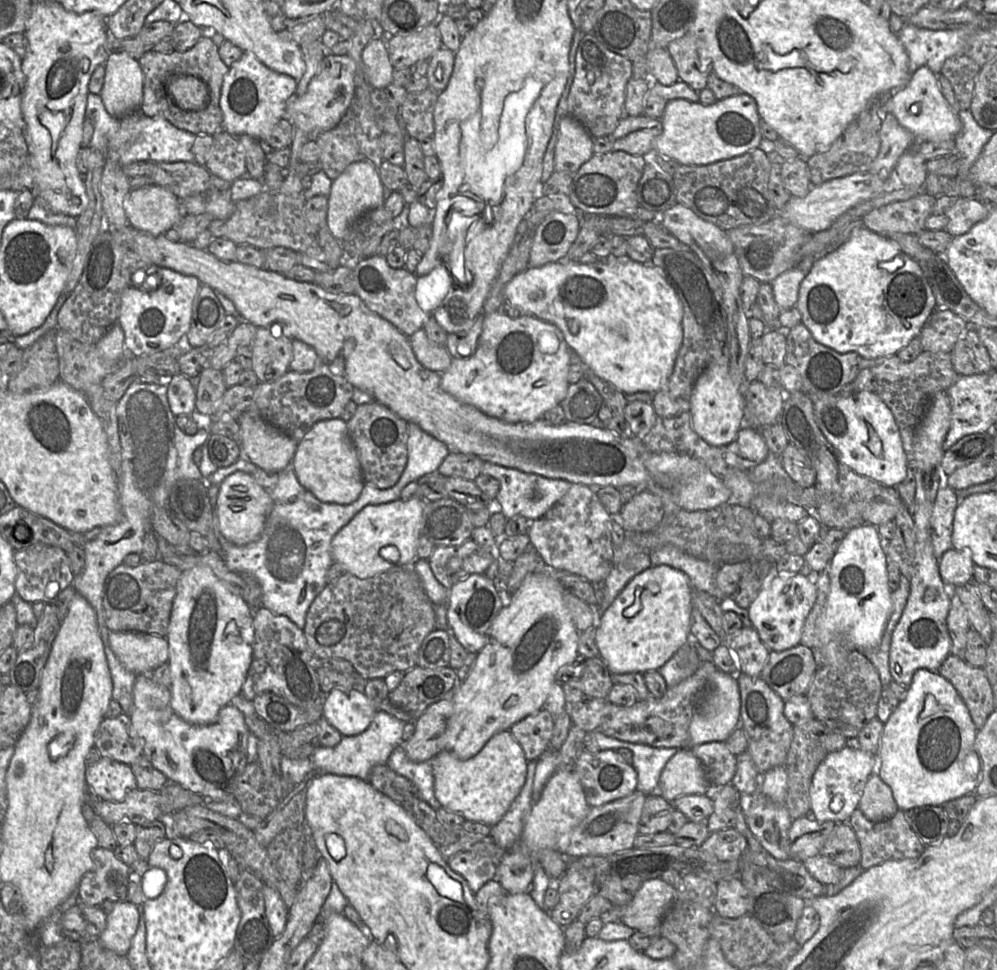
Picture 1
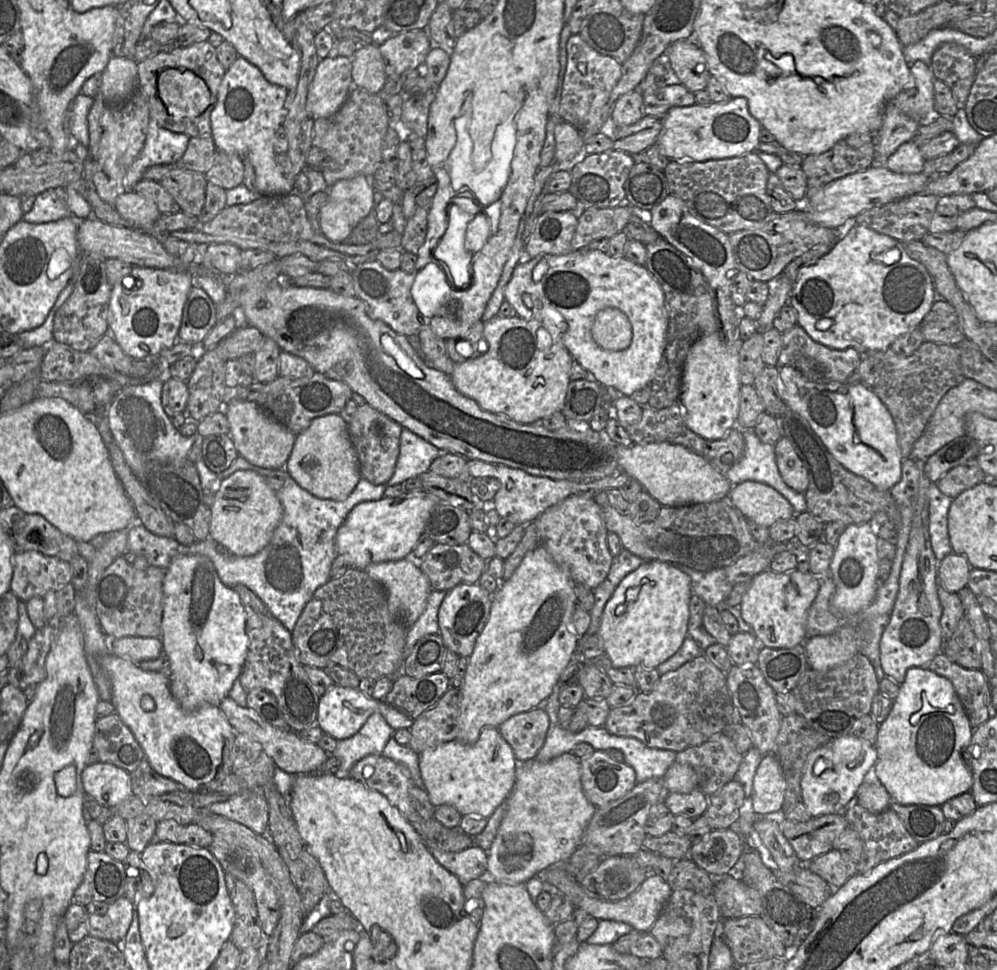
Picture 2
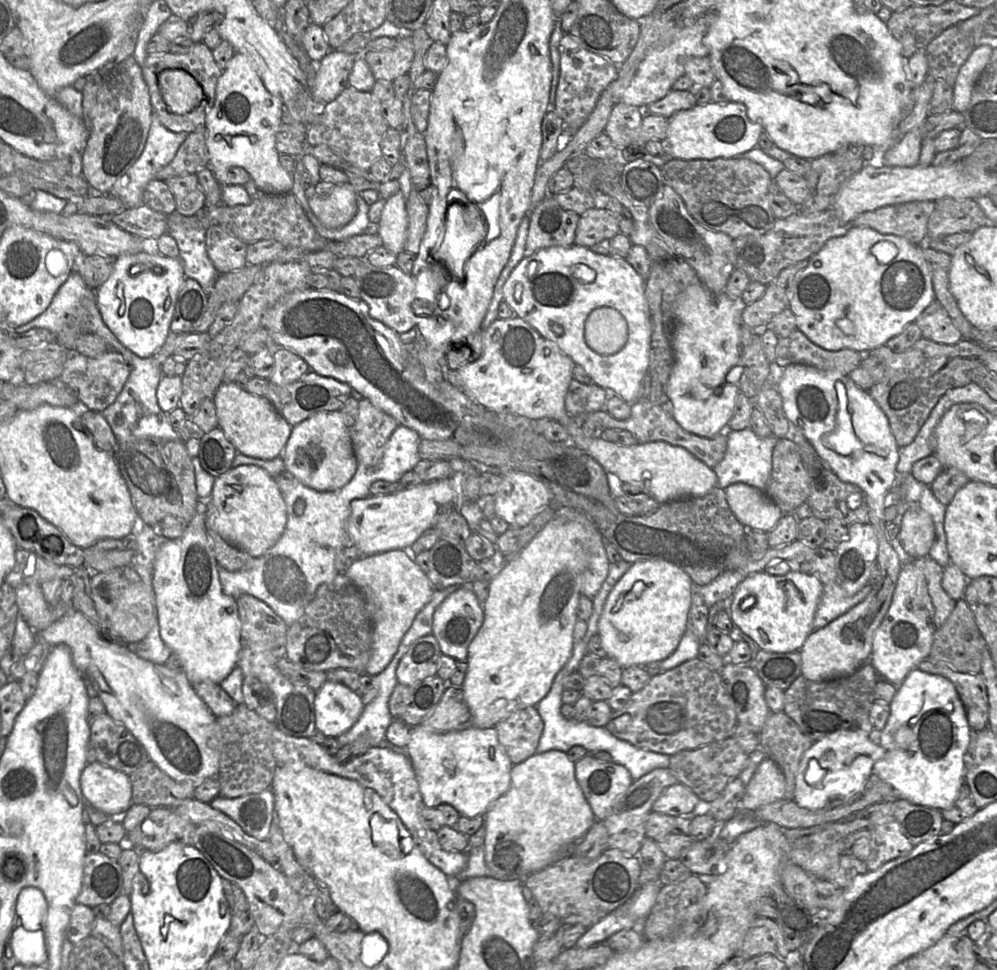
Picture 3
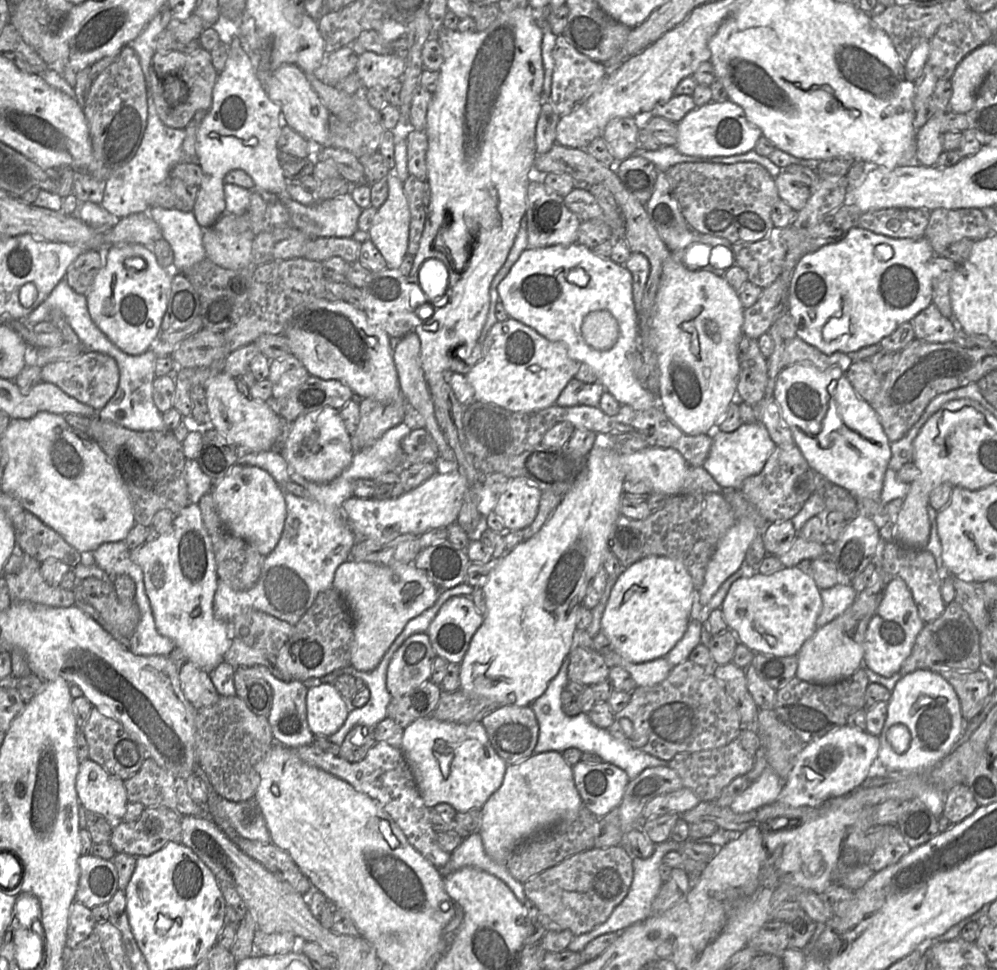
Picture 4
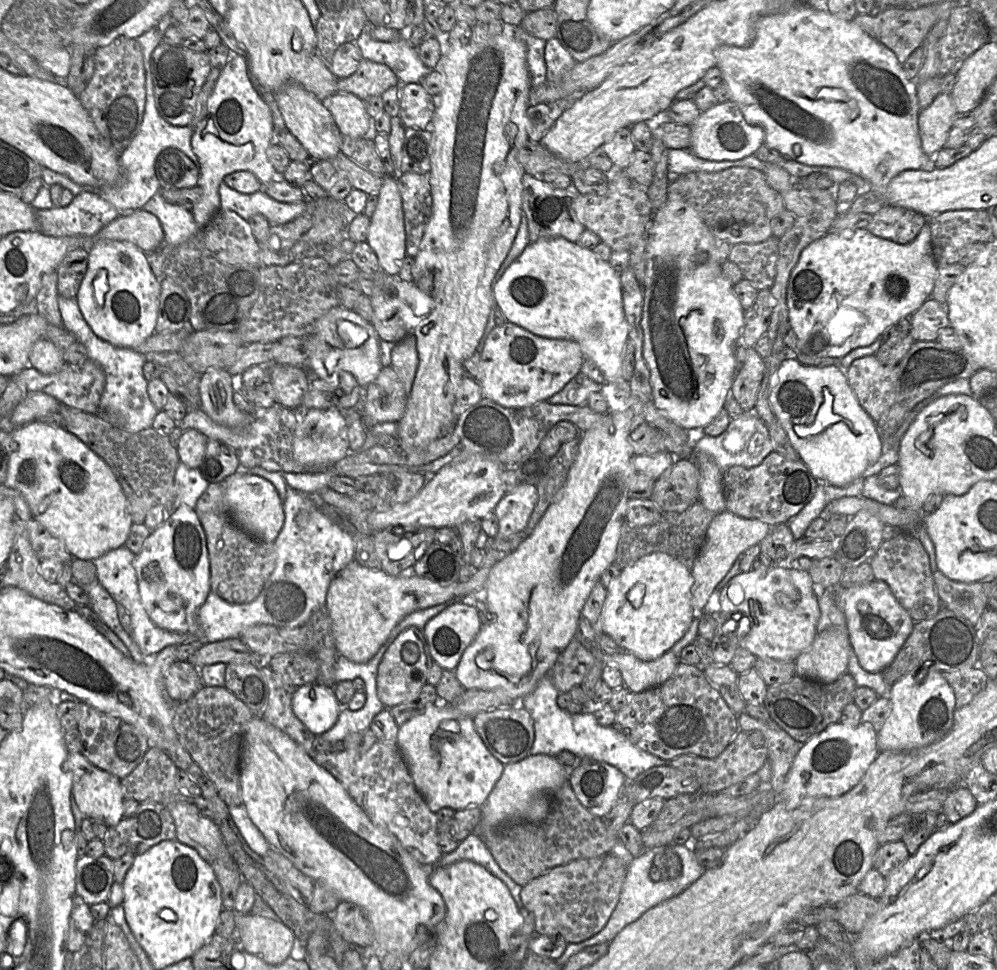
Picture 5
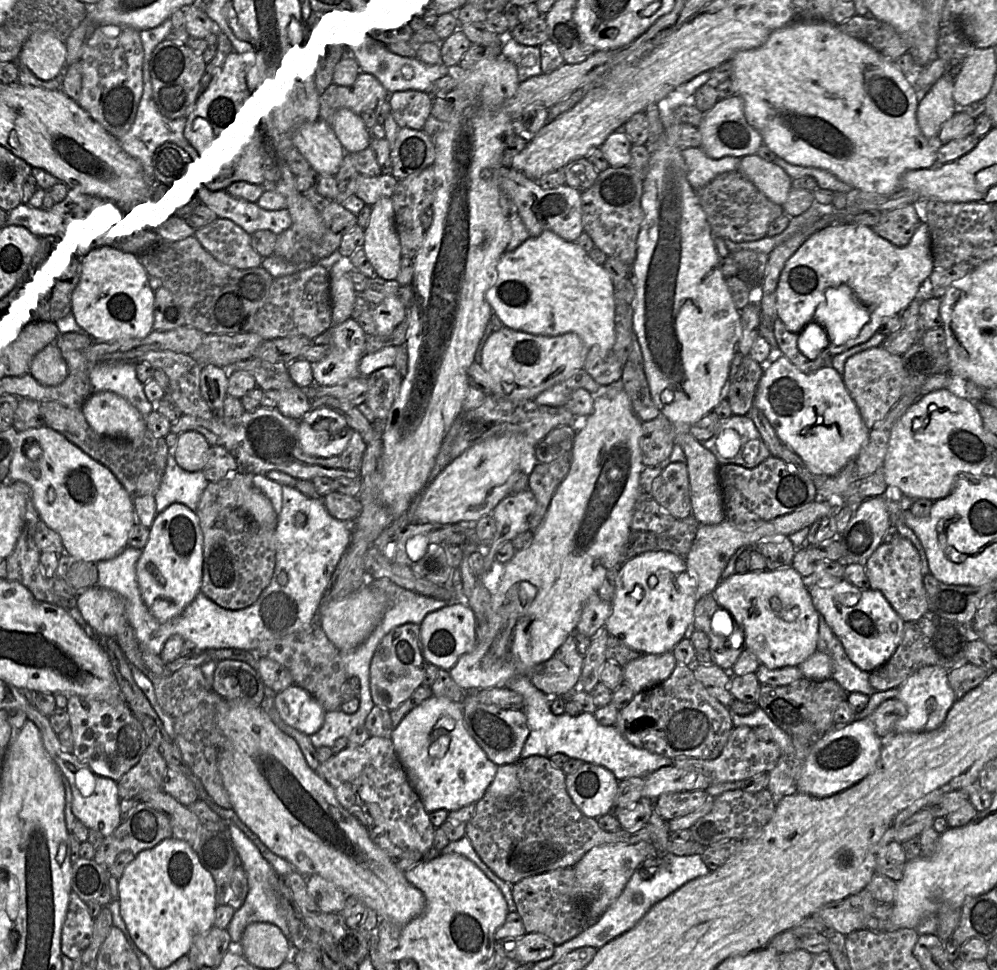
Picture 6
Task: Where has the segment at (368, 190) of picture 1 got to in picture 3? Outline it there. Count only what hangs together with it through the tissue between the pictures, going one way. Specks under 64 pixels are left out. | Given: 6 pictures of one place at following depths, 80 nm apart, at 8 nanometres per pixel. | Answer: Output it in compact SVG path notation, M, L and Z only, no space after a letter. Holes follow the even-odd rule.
M349 183L336 184L331 195L326 198L315 194L309 197L309 206L325 227L338 229L355 217L358 195Z

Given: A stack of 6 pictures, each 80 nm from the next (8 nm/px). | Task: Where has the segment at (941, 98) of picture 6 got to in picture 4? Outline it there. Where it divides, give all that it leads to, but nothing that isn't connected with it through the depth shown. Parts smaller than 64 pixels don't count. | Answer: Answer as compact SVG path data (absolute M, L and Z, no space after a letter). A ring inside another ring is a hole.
M946 112L934 113L926 123L917 131L916 152L917 159L924 166L935 165L943 151L943 117Z

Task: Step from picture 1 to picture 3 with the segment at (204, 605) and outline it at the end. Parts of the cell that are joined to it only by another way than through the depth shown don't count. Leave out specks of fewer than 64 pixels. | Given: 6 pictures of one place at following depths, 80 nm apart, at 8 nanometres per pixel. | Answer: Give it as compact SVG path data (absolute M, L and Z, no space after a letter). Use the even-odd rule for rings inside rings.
M199 500L196 513L186 524L183 535L167 540L159 548L155 556L151 582L160 636L165 645L180 658L182 670L191 684L200 681L219 684L238 665L243 647L237 599L222 592L218 563L214 556L212 541L206 531L206 501Z

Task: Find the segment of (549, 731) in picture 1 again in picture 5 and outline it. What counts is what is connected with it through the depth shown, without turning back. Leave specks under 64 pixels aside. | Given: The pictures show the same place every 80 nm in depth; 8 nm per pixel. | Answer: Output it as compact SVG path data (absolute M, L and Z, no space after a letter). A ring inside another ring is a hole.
M521 705L499 707L473 717L475 728L491 754L504 765L518 762L530 755L534 741L533 719Z

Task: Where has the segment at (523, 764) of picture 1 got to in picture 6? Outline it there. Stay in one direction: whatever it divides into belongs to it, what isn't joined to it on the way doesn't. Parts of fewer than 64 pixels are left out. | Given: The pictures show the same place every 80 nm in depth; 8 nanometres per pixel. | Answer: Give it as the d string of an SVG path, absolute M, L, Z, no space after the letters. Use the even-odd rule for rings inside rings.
M433 695L412 709L393 729L391 740L428 813L475 804L485 795L498 770L468 732L460 704L446 697Z

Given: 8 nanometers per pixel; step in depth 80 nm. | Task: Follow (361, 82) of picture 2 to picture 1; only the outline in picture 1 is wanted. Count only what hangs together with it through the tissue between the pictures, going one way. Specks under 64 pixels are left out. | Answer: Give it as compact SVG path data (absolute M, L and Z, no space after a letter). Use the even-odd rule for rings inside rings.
M372 39L361 58L365 80L371 88L385 89L392 83L394 68L384 39Z

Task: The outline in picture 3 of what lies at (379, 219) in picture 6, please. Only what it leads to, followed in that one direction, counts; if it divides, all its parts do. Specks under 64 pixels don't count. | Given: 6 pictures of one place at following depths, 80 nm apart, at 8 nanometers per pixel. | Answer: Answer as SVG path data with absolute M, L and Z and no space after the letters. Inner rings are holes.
M400 190L386 200L380 221L375 227L383 247L397 256L404 251L408 214L406 200Z

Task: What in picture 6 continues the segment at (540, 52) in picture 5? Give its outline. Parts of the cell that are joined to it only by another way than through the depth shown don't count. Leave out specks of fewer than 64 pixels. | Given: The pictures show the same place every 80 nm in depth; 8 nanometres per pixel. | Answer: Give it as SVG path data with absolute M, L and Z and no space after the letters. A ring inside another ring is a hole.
M504 37L501 53L516 65L520 82L543 73L538 46L520 44L512 37Z

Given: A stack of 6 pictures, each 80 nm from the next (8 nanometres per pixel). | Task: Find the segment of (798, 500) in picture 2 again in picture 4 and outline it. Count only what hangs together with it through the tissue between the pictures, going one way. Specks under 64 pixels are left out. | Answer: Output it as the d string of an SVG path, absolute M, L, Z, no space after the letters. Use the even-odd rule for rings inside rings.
M760 421L743 423L733 432L714 430L710 436L712 446L702 467L724 490L739 489L746 478L759 474L776 448L767 428Z

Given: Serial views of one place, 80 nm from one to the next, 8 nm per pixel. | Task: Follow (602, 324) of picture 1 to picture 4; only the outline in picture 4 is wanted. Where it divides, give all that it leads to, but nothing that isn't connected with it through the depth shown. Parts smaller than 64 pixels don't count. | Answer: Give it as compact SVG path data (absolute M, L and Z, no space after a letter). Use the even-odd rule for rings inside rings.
M581 244L553 245L544 248L527 248L513 265L508 275L498 285L499 301L503 304L509 317L537 331L553 342L564 344L569 356L579 363L589 365L606 390L621 405L629 405L635 410L647 410L659 403L645 389L634 374L634 355L638 351L638 313L633 300L632 274L625 265L620 265L610 258L602 258ZM596 310L608 310L619 324L619 337L615 345L607 351L591 348L584 340L582 324L586 316Z

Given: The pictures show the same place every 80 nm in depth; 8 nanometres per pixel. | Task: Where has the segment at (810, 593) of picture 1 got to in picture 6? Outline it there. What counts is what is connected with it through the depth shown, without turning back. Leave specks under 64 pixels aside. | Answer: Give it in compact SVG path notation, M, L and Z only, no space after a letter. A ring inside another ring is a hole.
M795 569L734 573L721 581L712 594L717 604L728 611L735 623L742 627L745 636L745 648L755 655L760 664L770 669L785 666L798 667L817 651L820 614L813 605L809 587Z

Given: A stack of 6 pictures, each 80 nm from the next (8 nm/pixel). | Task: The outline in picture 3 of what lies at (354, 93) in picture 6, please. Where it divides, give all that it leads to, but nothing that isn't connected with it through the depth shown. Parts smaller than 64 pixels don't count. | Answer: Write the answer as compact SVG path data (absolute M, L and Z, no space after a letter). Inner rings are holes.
M399 37L393 48L366 51L362 56L368 63L376 81L394 81L397 77L408 73L412 65L414 58L412 37Z

